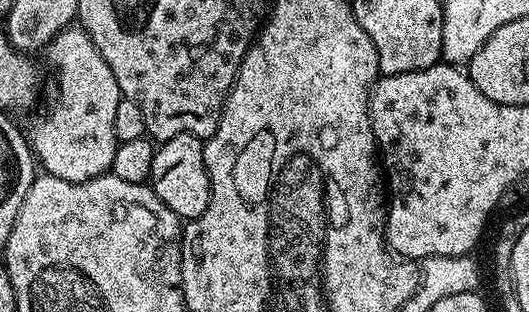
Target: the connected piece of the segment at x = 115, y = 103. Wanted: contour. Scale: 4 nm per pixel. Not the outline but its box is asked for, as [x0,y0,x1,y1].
[27,24,122,182]

